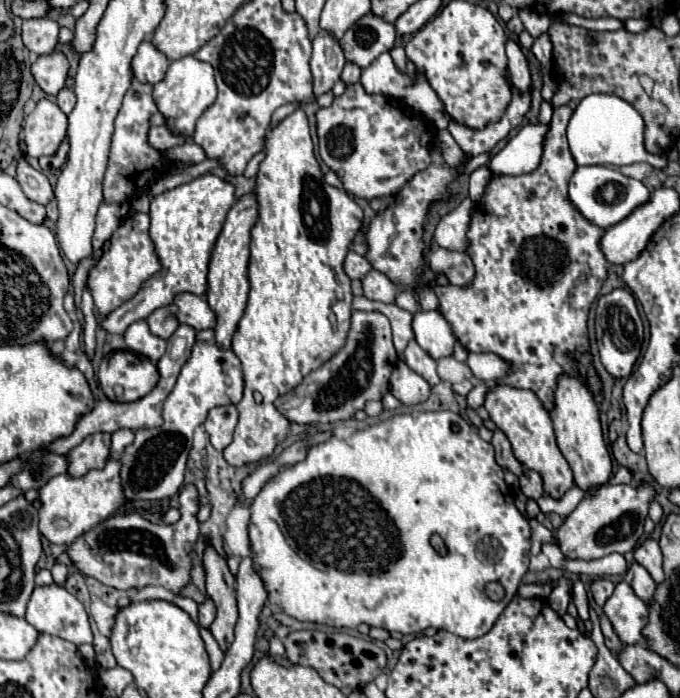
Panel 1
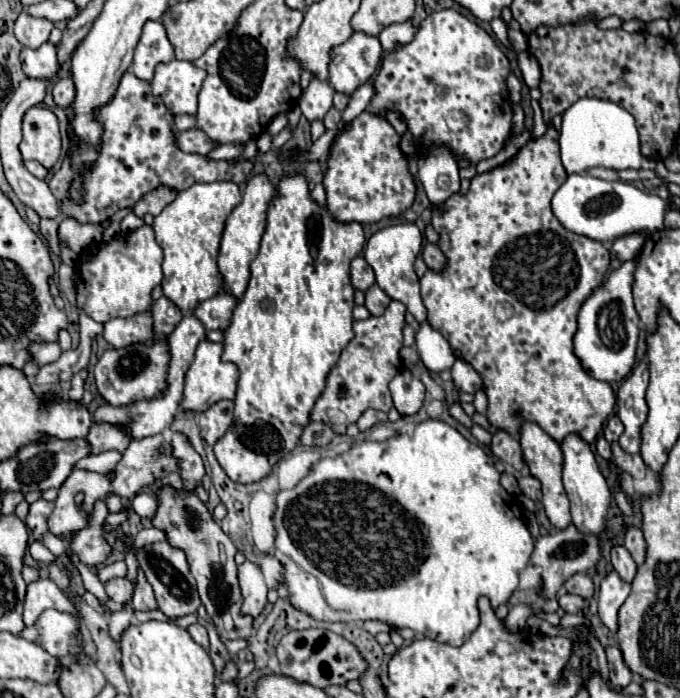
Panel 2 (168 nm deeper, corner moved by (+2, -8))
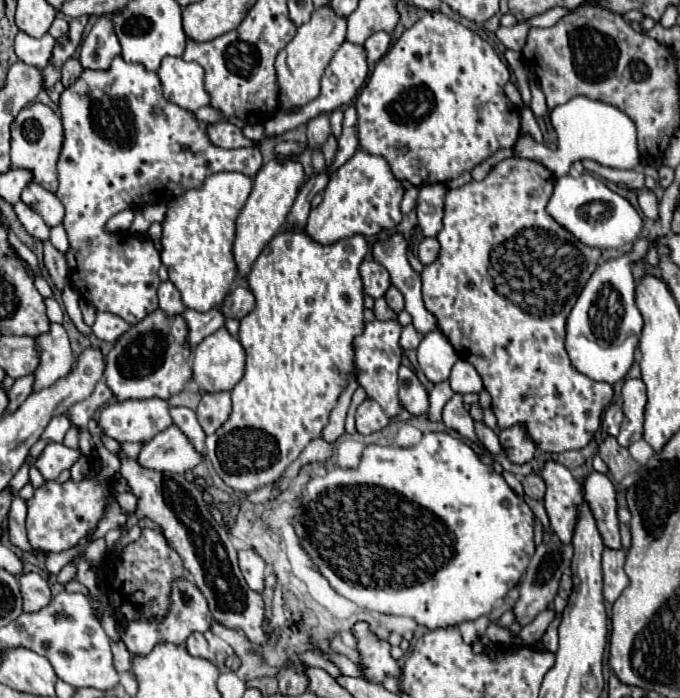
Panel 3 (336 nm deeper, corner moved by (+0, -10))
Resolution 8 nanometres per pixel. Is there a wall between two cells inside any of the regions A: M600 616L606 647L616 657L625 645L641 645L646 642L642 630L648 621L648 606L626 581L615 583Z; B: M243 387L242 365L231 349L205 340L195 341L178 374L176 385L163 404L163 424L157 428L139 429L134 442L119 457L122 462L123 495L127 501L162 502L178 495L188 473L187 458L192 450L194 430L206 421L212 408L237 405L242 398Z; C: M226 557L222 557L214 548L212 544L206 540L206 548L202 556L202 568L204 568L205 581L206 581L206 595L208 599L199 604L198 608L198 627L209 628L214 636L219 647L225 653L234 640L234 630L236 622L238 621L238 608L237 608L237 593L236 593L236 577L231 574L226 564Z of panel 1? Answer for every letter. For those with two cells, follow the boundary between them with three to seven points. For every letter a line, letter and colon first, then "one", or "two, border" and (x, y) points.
A: two, border (601, 614), (606, 616), (617, 636), (625, 644)
B: one
C: two, border (208, 597), (216, 610), (215, 617), (209, 627)

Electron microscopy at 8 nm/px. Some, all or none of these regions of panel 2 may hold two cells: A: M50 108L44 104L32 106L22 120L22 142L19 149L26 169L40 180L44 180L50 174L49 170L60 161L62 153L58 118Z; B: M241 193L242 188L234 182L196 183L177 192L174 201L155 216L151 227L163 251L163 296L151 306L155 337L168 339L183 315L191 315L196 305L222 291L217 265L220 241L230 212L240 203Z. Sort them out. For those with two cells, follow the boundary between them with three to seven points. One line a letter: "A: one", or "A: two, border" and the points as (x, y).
A: two, border (25, 161), (36, 159), (48, 171)
B: two, border (163, 295), (179, 309), (182, 315)

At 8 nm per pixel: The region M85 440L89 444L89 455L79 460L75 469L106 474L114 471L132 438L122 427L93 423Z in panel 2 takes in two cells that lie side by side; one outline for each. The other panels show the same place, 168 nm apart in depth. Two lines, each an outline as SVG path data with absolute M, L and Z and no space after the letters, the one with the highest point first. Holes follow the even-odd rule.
M93 423L85 440L89 444L89 454L100 455L108 450L118 450L124 453L124 449L128 448L132 438L122 427Z
M108 450L107 452L102 452L100 455L89 454L79 460L79 463L75 465L75 469L106 474L107 472L114 471L120 459L122 459L122 453L118 452L118 450Z

